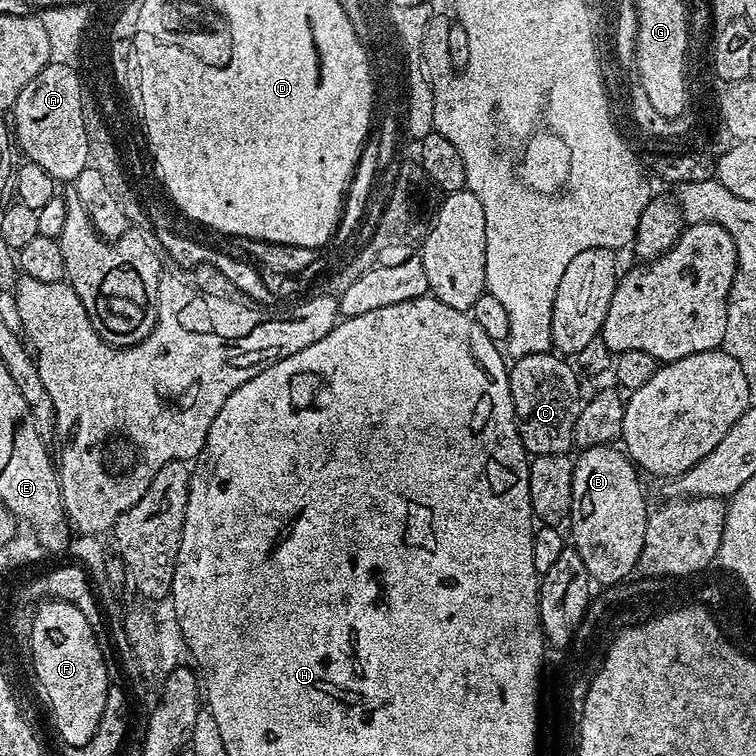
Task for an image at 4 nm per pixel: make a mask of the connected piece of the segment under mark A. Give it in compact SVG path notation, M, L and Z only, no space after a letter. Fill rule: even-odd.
M49 62L38 75L25 85L22 94L18 94L16 99L16 107L11 109L10 116L16 119L16 128L14 124L14 140L20 143L20 148L25 153L23 154L27 159L34 161L38 166L42 166L42 170L46 170L46 174L53 176L58 182L74 182L78 178L78 174L82 174L82 170L87 168L87 150L85 149L84 128L81 127L80 117L80 88L77 88L76 77L72 76L67 68L61 68Z

